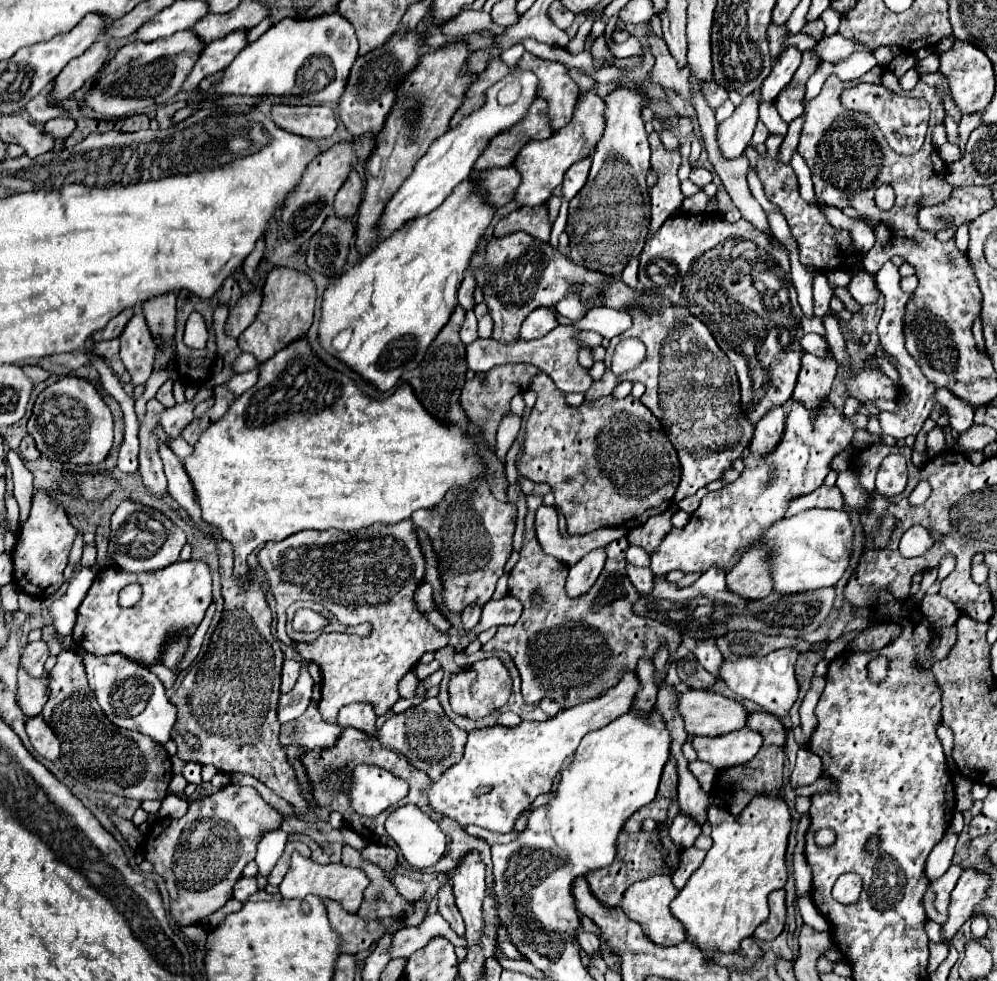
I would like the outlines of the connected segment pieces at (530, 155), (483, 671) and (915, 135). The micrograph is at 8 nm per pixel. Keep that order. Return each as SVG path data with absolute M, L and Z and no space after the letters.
M584 93L582 99L576 103L574 109L574 117L570 119L570 123L566 123L562 129L558 129L552 137L544 139L544 141L528 141L522 149L522 153L518 153L514 167L518 167L520 175L522 175L522 183L518 187L516 193L516 201L520 205L544 205L546 199L552 195L552 191L562 183L564 173L578 161L586 159L592 155L592 151L596 149L598 141L602 139L602 133L606 129L606 103L596 95L596 93Z
M488 657L488 659L476 661L470 669L452 673L452 677L448 681L448 695L450 695L452 711L462 717L468 717L472 721L498 711L502 705L508 703L510 693L512 693L512 679L498 657Z
M858 83L856 89L842 91L840 103L854 113L866 113L878 125L888 145L898 155L914 155L924 145L924 137L928 133L928 119L930 119L930 109L926 99L900 97L894 91L886 89L884 85L876 85L876 83Z

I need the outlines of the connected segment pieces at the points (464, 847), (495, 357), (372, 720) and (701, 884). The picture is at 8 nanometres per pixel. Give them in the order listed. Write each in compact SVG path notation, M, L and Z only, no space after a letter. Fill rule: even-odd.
M442 817L442 823L438 823L448 839L448 845L442 857L432 866L431 869L426 869L426 872L444 872L450 873L454 871L460 861L472 853L474 849L480 853L480 859L484 861L486 865L486 887L488 887L488 893L494 895L494 877L492 877L492 859L490 859L490 847L486 843L482 843L480 839L476 837L470 837L456 821L452 821L450 817Z
M558 325L546 337L540 337L534 341L516 341L516 343L506 343L506 345L498 343L494 339L478 341L474 345L476 359L472 359L472 371L482 373L482 371L488 371L488 369L492 369L496 365L504 365L504 363L532 363L538 369L542 369L544 373L548 373L560 391L564 391L564 393L586 393L592 387L594 379L590 377L590 371L578 363L578 351L582 347L576 339L578 333L580 333L578 327ZM474 361L476 361L476 365L474 365ZM478 361L480 363L490 361L490 367L482 367L482 365L478 365Z
M354 703L354 705L342 707L338 713L338 725L364 731L370 737L376 737L376 731L378 731L376 713L374 713L372 705L366 705L366 703Z
M756 795L750 805L738 815L732 817L728 811L720 807L708 809L708 821L712 825L712 849L706 853L704 863L698 867L698 871L692 873L686 887L680 891L680 895L672 901L670 909L674 917L678 917L688 933L688 939L694 939L696 945L706 953L706 957L712 959L712 951L734 951L738 949L740 941L744 937L752 937L754 929L766 921L770 915L768 909L768 895L776 889L782 889L788 879L786 869L786 847L788 847L788 835L792 831L792 815L788 809L788 803L784 797L776 795Z

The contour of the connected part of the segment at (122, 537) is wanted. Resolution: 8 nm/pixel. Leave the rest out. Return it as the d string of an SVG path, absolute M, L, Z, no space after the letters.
M126 499L118 505L110 519L110 557L116 565L130 573L152 573L178 561L182 547L186 545L186 533L174 525L162 511L146 507L138 501Z

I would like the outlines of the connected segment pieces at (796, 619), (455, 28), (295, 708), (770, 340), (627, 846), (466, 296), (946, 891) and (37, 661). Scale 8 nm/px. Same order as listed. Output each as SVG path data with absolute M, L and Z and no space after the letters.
M718 567L708 569L694 585L686 589L678 589L670 585L666 579L656 577L654 591L646 597L642 595L634 605L636 613L644 613L646 617L658 619L680 633L688 633L692 639L702 641L706 637L722 637L730 631L756 631L762 635L786 635L786 637L802 637L806 633L814 633L832 613L836 599L834 587L822 587L816 591L802 593L770 593L764 599L744 599L732 593L726 585L726 575Z
M466 9L462 11L458 17L454 17L454 21L448 21L446 25L440 25L440 31L448 37L460 37L460 35L470 35L470 33L480 33L482 29L490 29L490 31L500 31L500 27L494 25L494 21L490 19L488 13L484 11L472 11Z
M298 681L294 689L286 695L280 695L278 701L278 721L288 723L298 719L312 699L312 685L308 681Z
M680 213L670 217L646 241L640 253L638 279L642 289L652 289L656 295L670 299L672 305L688 309L690 315L700 319L712 331L720 349L736 367L740 381L740 409L750 423L756 423L758 417L770 409L770 405L784 405L790 399L798 377L794 369L800 365L802 349L790 349L786 357L782 353L782 357L770 355L768 359L768 345L800 345L802 337L800 305L794 283L790 279L788 251L784 247L774 249L766 241L766 235L758 233L758 229L754 229L754 225L744 219L728 223L716 215Z
M672 805L670 807L670 813L668 813L668 819L666 823L658 825L656 831L650 835L650 833L634 833L634 835L628 835L628 833L620 833L618 835L618 845L616 845L616 857L612 861L612 865L596 871L589 872L585 878L592 889L592 893L602 901L606 903L608 907L614 907L622 901L622 895L624 895L624 889L630 887L632 883L636 881L642 881L650 875L662 875L662 873L672 873L676 867L678 867L678 861L680 861L680 847L674 845L668 837L668 827L672 823L672 819L678 815L678 805Z
M464 275L464 281L462 281L460 289L458 289L458 301L460 301L464 311L474 309L474 287L476 287L474 275Z
M954 863L938 881L930 883L930 889L924 897L924 907L926 907L926 917L936 921L936 923L944 923L948 917L948 901L950 901L950 893L956 887L956 881L962 873L962 865Z
M36 641L36 643L28 643L24 647L24 653L22 653L22 665L28 669L28 673L32 677L42 677L44 675L44 663L48 659L48 647L44 641Z

